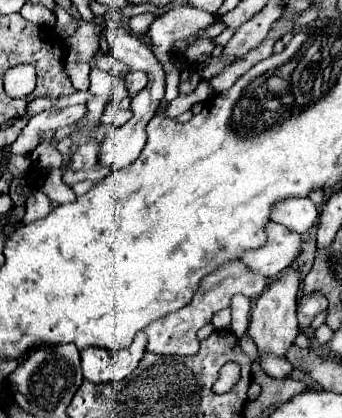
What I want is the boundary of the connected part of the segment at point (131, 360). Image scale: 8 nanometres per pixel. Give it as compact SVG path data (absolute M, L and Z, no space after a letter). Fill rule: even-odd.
M138 332L134 336L134 342L130 348L124 348L122 352L112 352L106 348L86 348L82 356L82 374L86 380L94 384L108 384L108 382L120 382L132 370L136 370L140 358L146 352L146 334Z

